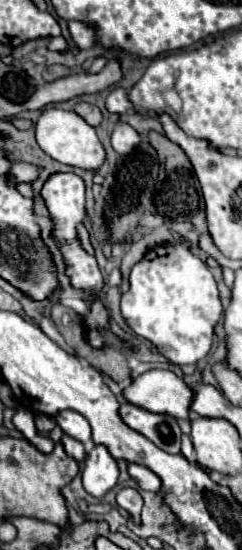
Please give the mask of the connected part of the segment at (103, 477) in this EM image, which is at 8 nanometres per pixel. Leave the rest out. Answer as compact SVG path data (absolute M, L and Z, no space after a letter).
M95 445L85 459L83 467L83 487L91 497L101 499L107 491L111 491L117 483L119 469L115 459L103 445Z

